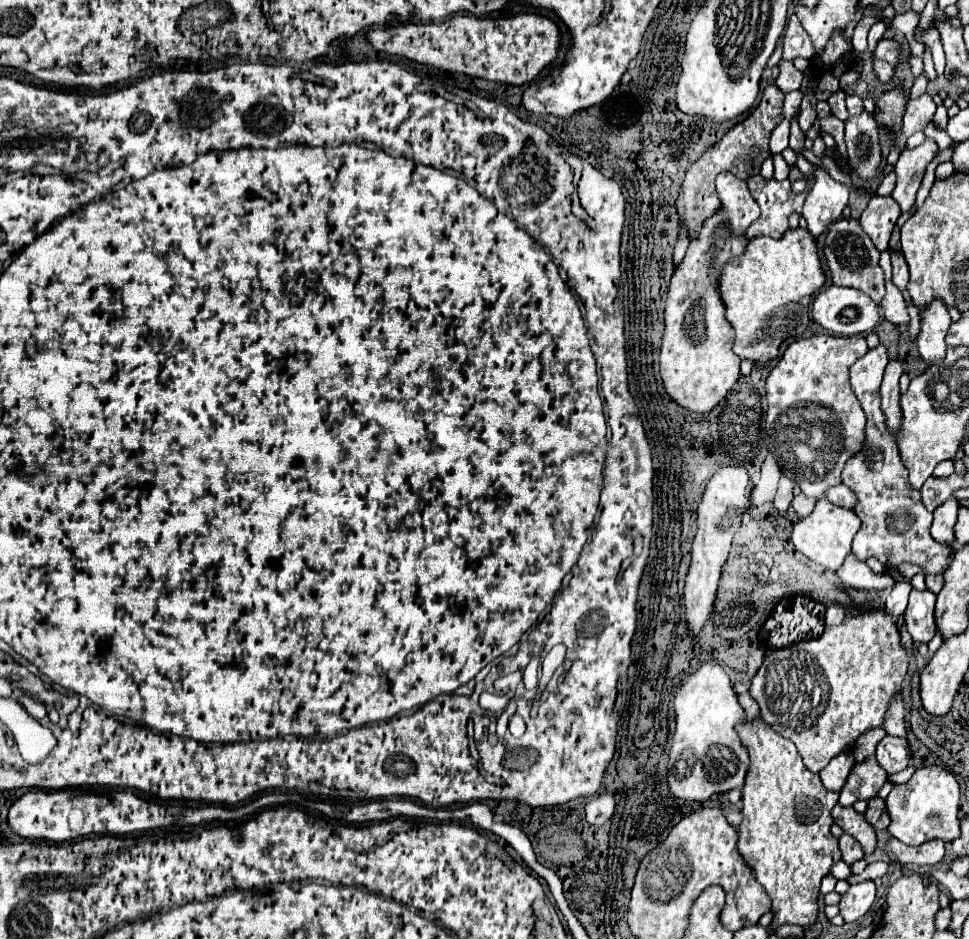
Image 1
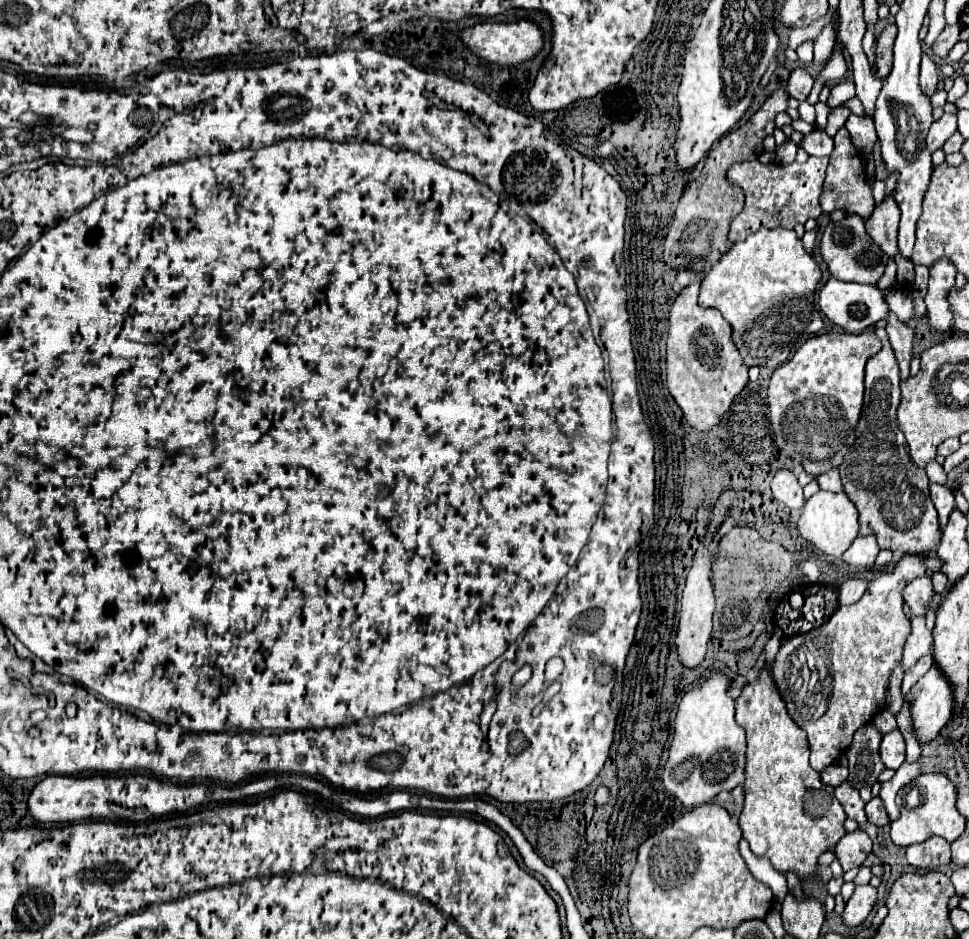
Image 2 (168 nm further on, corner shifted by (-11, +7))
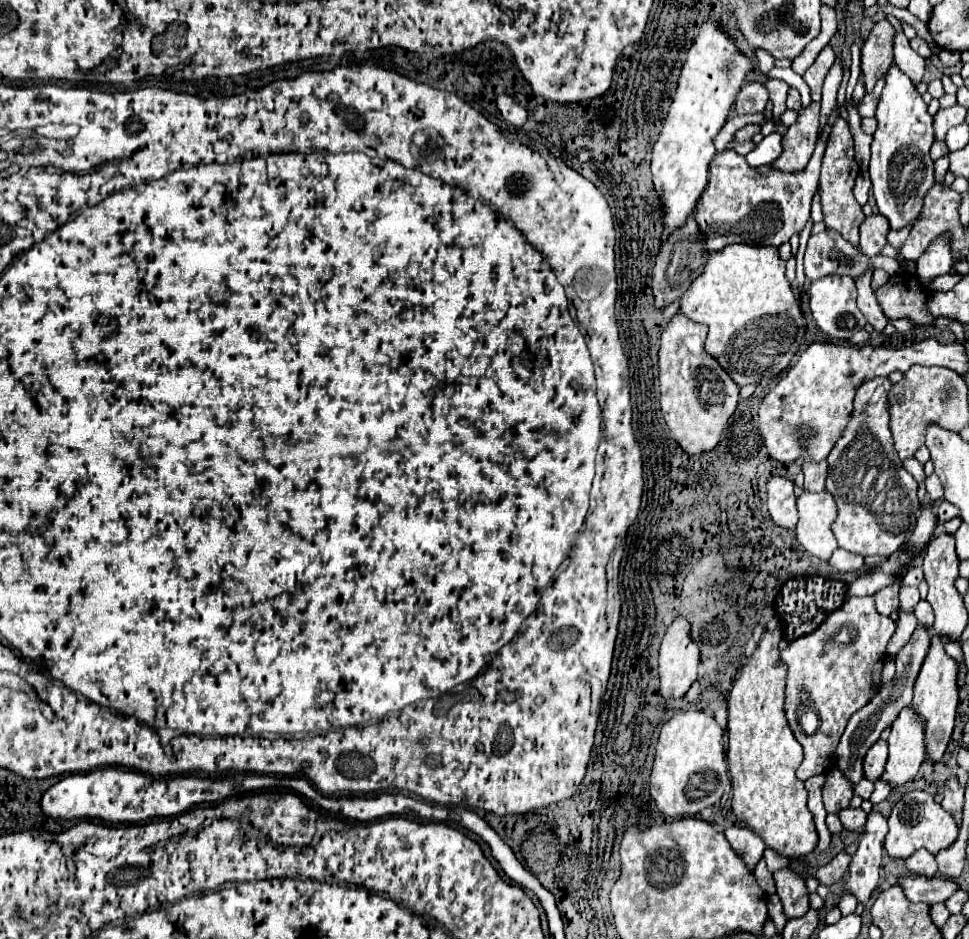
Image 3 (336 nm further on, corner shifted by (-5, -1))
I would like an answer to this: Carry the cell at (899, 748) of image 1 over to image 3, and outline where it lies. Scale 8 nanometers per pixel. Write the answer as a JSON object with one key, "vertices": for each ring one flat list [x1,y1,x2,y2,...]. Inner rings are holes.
{"vertices":[[880,739,868,749,868,753,864,757,864,765,862,765,864,767,864,777,868,781,878,781,880,773,884,771,886,759,888,759,888,745,886,745,886,741]]}

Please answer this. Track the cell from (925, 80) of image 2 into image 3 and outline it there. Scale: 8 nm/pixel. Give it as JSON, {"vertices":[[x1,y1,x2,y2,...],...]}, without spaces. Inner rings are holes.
{"vertices":[[896,31,896,35,894,35,894,65,898,65,900,71,912,79,912,83,918,83,924,77,924,69,926,69,924,63,926,61,910,47,908,37,902,31]]}

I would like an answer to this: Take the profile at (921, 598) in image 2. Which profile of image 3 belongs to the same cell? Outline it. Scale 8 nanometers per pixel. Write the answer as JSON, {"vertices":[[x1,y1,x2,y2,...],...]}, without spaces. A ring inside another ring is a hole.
{"vertices":[[892,583,884,589,880,589,878,593,874,593,874,601,876,601,876,611,880,615,890,615,894,611,898,611,900,601,898,601,898,583]]}

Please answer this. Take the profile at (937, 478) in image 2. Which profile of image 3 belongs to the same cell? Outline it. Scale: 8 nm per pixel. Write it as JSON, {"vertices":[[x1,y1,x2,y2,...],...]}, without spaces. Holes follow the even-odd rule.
{"vertices":[[910,457,908,461,904,461,904,469,918,481,918,483,922,483,924,479,926,479,926,475,924,475,924,467,922,467,922,463,918,463,914,457]]}

